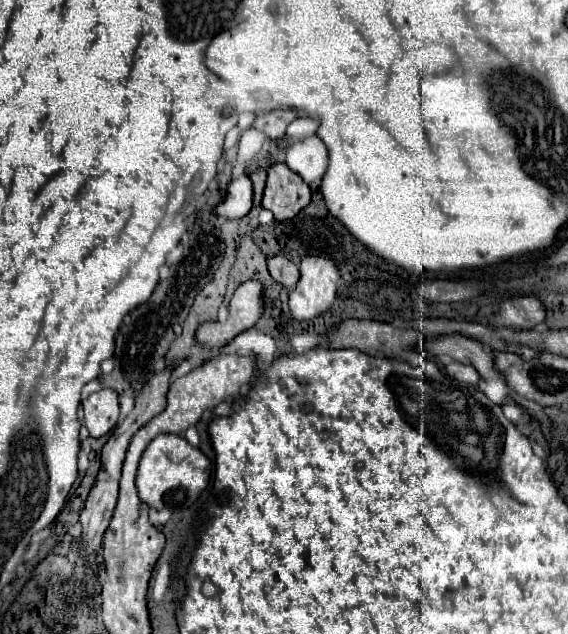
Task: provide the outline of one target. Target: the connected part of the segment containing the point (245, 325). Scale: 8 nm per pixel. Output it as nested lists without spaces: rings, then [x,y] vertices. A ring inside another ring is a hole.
[[[244,281],[232,295],[224,319],[202,323],[196,329],[196,341],[210,349],[220,349],[230,343],[238,333],[250,329],[262,317],[262,283]]]

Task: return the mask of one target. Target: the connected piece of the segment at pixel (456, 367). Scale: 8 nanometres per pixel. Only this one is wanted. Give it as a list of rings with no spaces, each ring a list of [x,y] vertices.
[[[450,363],[450,365],[446,365],[446,373],[452,377],[452,379],[456,379],[456,381],[460,381],[460,383],[466,383],[466,385],[478,385],[480,383],[480,375],[478,375],[478,371],[474,369],[474,367],[470,367],[470,365],[462,365],[462,363]]]

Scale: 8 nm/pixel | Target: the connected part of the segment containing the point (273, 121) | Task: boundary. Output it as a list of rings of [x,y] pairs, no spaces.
[[[268,111],[264,115],[258,115],[254,121],[254,127],[264,131],[270,139],[280,139],[286,135],[286,127],[298,117],[296,111]]]

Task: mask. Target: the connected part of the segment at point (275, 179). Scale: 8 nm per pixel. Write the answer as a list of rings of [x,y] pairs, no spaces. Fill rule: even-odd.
[[[276,163],[268,169],[262,207],[272,211],[278,221],[294,219],[310,203],[310,187],[288,165]]]

